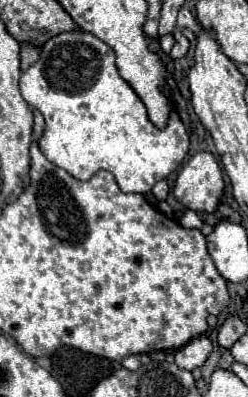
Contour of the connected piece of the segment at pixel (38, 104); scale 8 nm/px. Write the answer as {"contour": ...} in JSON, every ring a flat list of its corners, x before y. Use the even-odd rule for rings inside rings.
{"contour":[[71,31,51,37,41,47,39,61,21,75,21,95,45,117,43,135,37,139,41,153,79,181,89,181,99,169,105,169,115,175,123,193,149,193,157,181,165,179,183,163,189,151,189,135,179,115,171,113,167,127,163,131,155,129,147,119,143,101,135,95,131,85,119,77,113,49,91,33]]}

